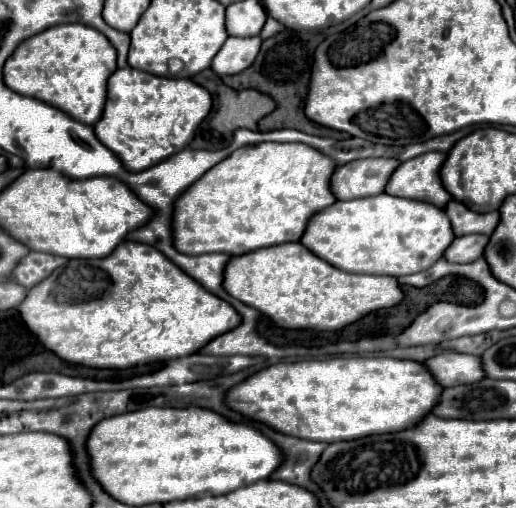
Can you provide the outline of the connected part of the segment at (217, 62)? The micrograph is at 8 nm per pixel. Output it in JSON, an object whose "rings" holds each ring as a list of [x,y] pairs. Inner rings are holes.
{"rings":[[[230,36],[224,46],[220,48],[220,52],[214,56],[212,60],[212,70],[218,76],[232,76],[232,74],[240,74],[242,70],[246,70],[258,50],[260,50],[260,36],[254,38],[234,38]]]}

